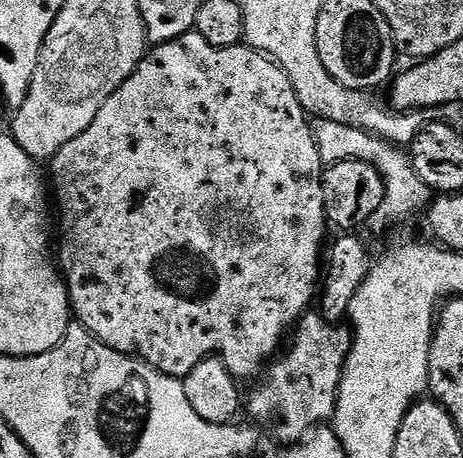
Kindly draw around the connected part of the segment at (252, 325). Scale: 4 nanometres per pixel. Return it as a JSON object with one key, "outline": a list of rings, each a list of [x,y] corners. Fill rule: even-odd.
{"outline":[[[195,30],[166,44],[155,45],[140,61],[140,67],[137,68],[136,73],[130,78],[126,78],[126,82],[122,82],[122,86],[118,86],[118,90],[114,90],[114,94],[110,94],[106,106],[102,106],[102,110],[98,110],[98,118],[94,118],[94,122],[90,122],[90,126],[86,130],[82,130],[82,134],[78,134],[78,138],[66,142],[66,146],[62,146],[62,150],[58,150],[58,154],[53,156],[50,161],[50,167],[52,167],[50,188],[51,191],[52,188],[56,191],[55,207],[56,204],[60,207],[61,236],[60,248],[58,244],[58,264],[62,269],[64,282],[68,285],[68,302],[75,319],[83,324],[86,331],[94,334],[106,346],[124,352],[127,356],[139,358],[152,368],[157,368],[162,374],[177,378],[188,376],[190,370],[194,370],[194,366],[198,366],[198,362],[202,362],[210,356],[218,356],[237,381],[245,382],[244,380],[250,379],[251,376],[259,377],[265,371],[269,361],[281,351],[290,330],[295,329],[300,317],[313,307],[318,296],[318,285],[322,280],[322,257],[326,252],[324,235],[330,232],[328,215],[324,209],[324,170],[326,165],[320,157],[320,150],[316,145],[309,117],[306,115],[304,107],[298,102],[298,94],[294,94],[294,86],[290,82],[290,78],[278,67],[276,61],[271,60],[264,53],[255,52],[247,46],[215,48],[210,46],[206,42],[206,38],[202,38],[202,34],[198,34]]]}

